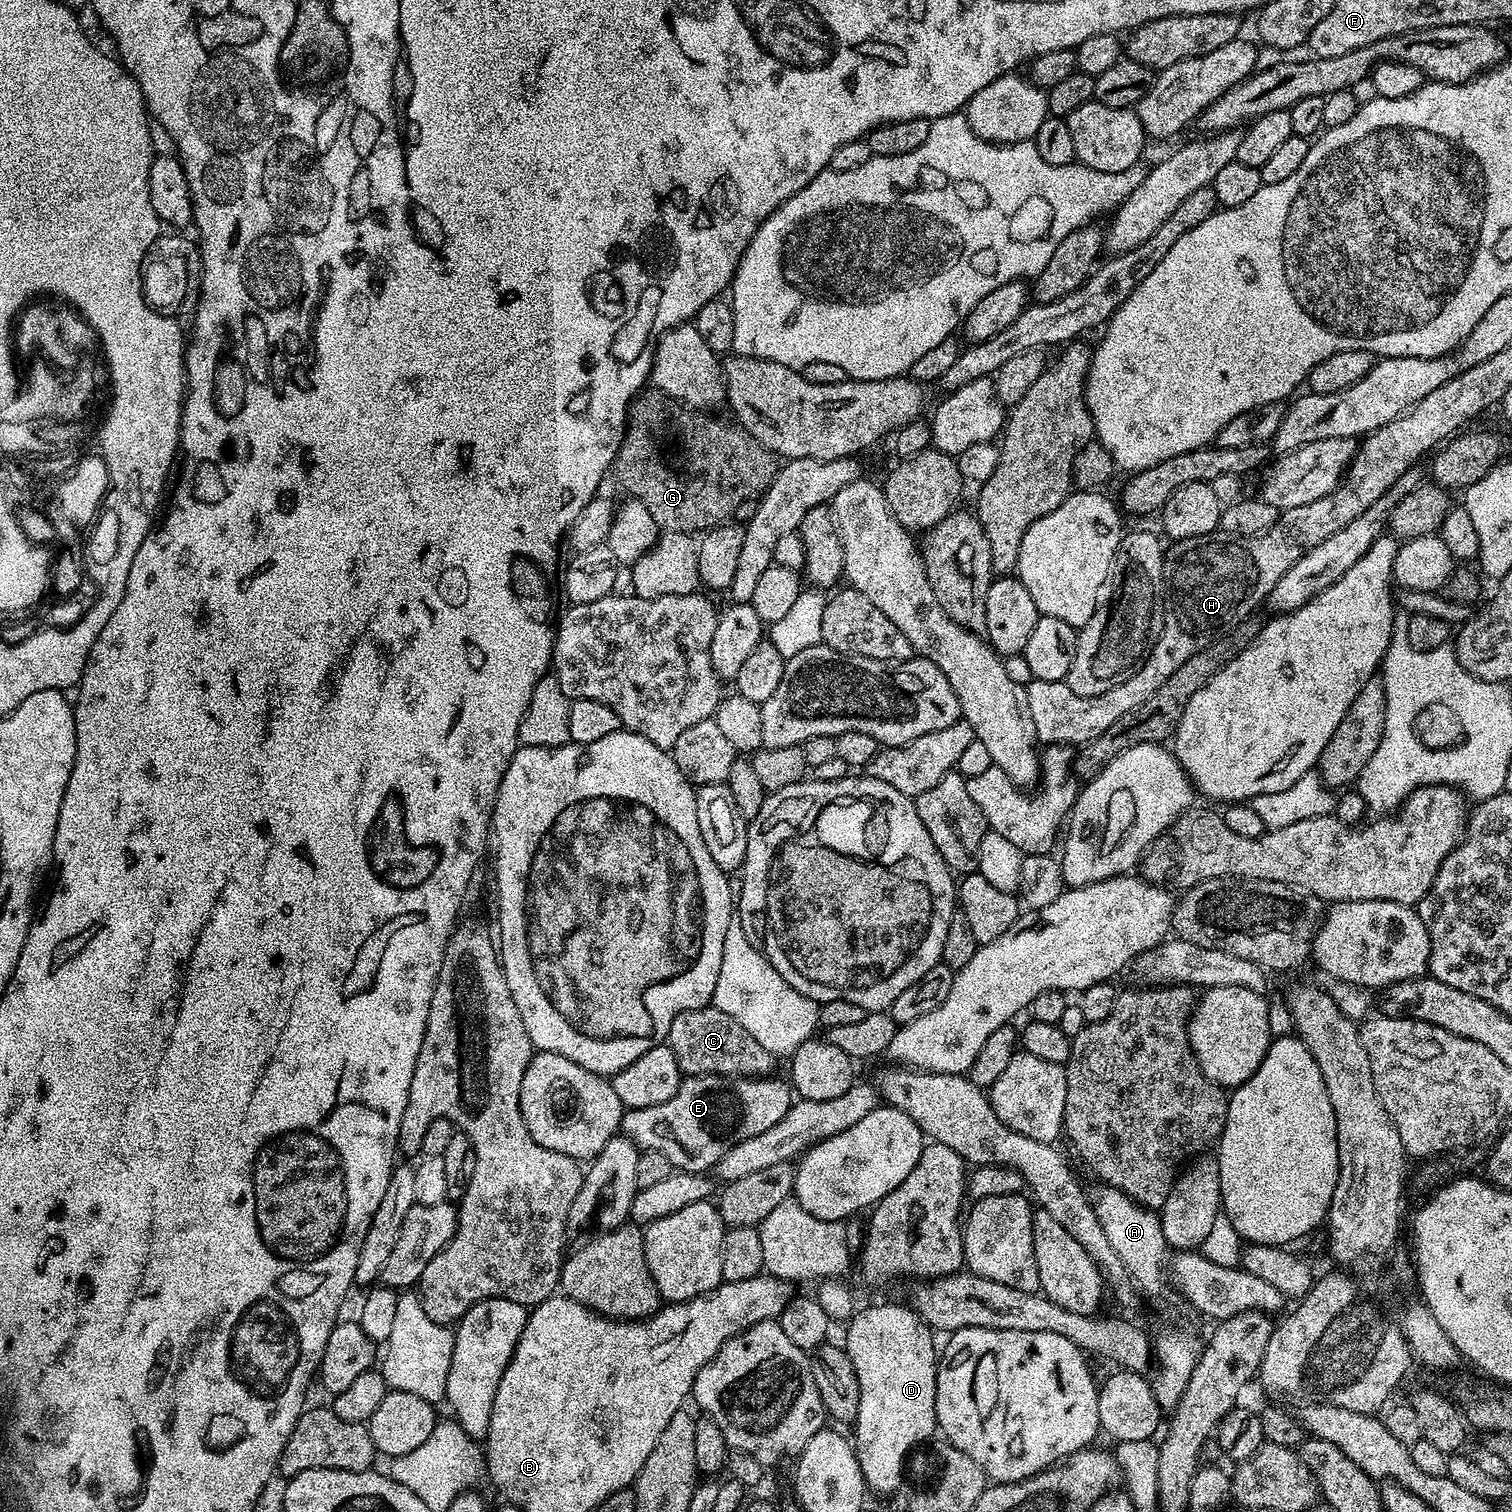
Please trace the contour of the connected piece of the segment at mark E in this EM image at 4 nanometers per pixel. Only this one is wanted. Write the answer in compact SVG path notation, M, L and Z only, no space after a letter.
M689 1076L680 1081L678 1094L659 1106L630 1108L624 1113L623 1135L630 1137L641 1150L666 1154L673 1169L703 1172L716 1164L738 1142L770 1130L788 1113L794 1092L777 1078L746 1076Z

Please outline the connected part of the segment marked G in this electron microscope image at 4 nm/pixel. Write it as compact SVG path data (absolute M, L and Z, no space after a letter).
M655 390L641 391L628 408L624 436L616 449L614 476L616 472L616 480L628 491L627 495L642 502L664 532L700 534L725 523L739 504L746 503L751 496L756 498L763 494L772 485L772 477L778 471L777 457L761 446L739 423L727 424L712 415L716 414L690 408L665 392Z

